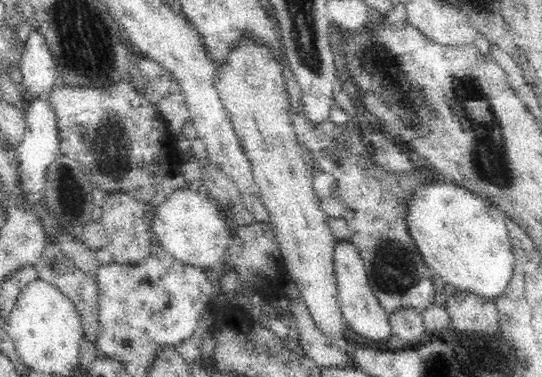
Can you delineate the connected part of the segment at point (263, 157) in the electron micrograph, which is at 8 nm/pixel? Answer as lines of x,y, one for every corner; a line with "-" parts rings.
244,43
232,55
232,61
221,66
218,92
251,159
260,199
275,225
286,273
301,294
316,329
335,344
348,347
346,341
352,331
348,329
339,300
340,285
336,272
339,243
328,225
328,214
322,210
321,201
312,191
312,178
306,169
304,151
298,146
292,130
283,68
269,58
269,51
262,46

